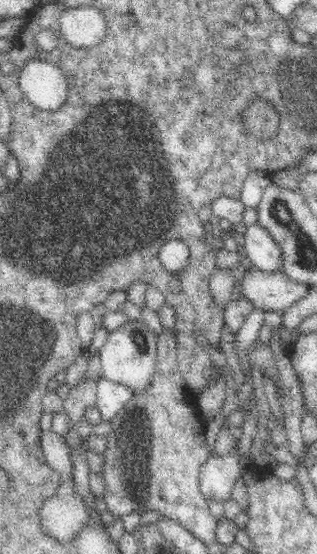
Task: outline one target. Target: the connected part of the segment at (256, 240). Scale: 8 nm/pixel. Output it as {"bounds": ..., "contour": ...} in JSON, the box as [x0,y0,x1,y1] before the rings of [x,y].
{"bounds":[241,224,279,272],"contour":[[[256,224],[246,228],[243,238],[241,254],[249,259],[254,268],[279,272],[279,248],[268,232]]]}

